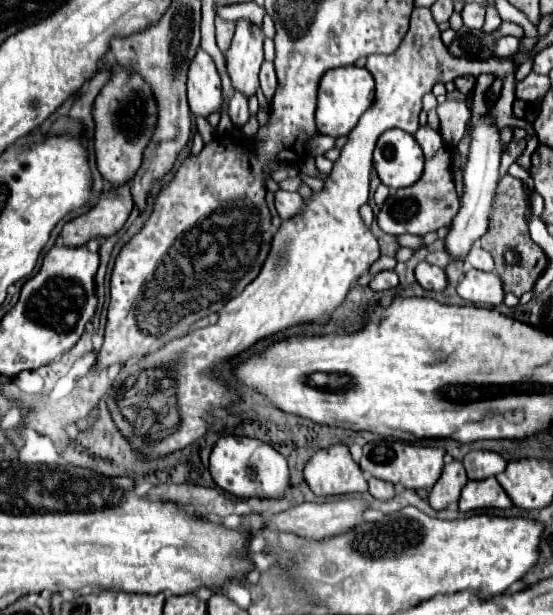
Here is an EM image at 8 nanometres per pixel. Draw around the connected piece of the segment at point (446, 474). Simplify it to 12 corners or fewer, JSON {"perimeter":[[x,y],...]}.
{"perimeter":[[454,460],[444,466],[428,502],[434,510],[458,502],[466,470]]}

